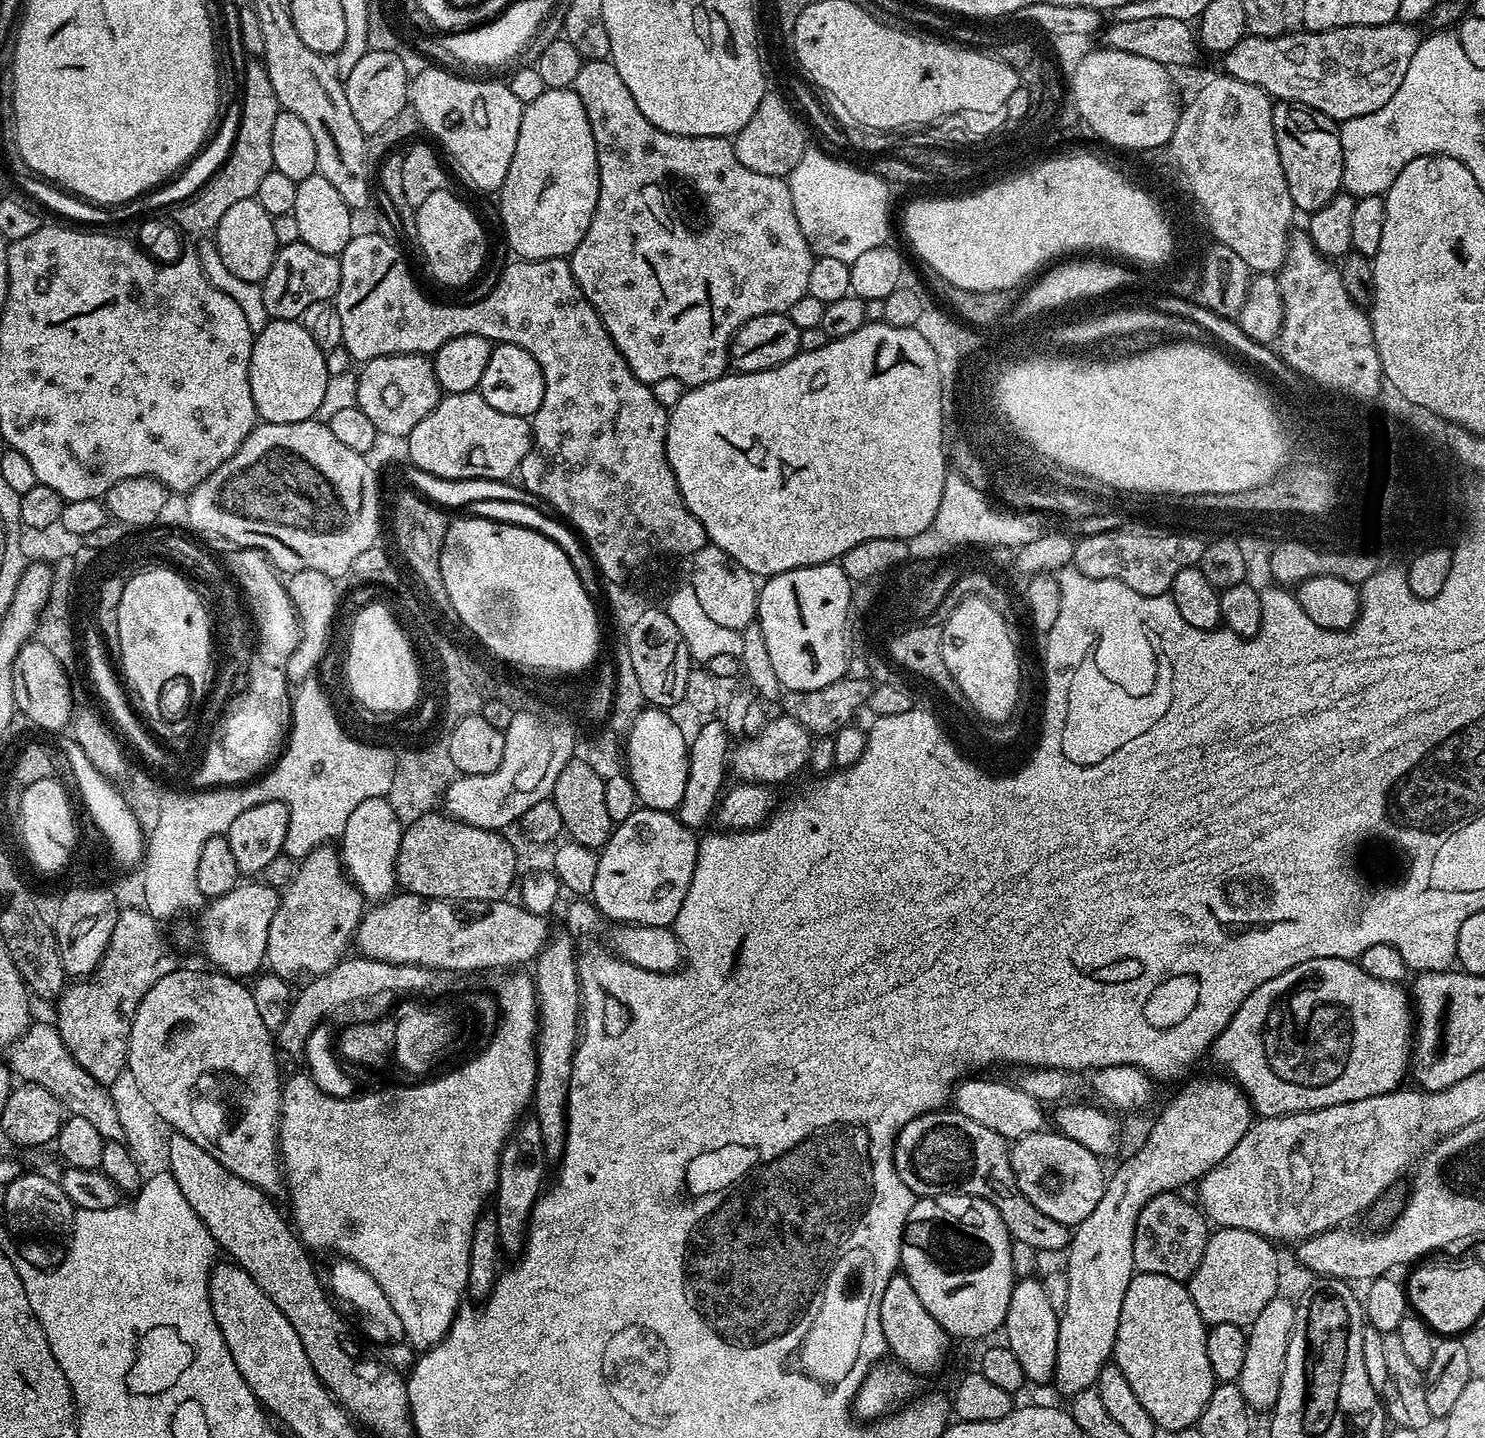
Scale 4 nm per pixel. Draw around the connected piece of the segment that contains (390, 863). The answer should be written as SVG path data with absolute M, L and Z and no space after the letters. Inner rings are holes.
M383 796L366 798L366 802L358 805L354 814L350 814L342 837L342 859L348 879L363 894L365 901L387 900L397 891L396 859L403 833L404 828Z

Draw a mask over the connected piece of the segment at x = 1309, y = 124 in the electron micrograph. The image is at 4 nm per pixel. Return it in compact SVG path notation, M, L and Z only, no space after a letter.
M1293 100L1273 103L1272 121L1274 142L1278 146L1282 170L1286 174L1286 186L1290 186L1290 198L1301 213L1317 212L1341 191L1344 183L1342 142L1337 121Z

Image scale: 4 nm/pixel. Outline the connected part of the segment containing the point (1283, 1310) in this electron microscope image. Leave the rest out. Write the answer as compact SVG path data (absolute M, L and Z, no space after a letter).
M1277 1294L1273 1300L1266 1302L1262 1314L1258 1314L1258 1318L1254 1318L1247 1329L1246 1359L1238 1383L1242 1398L1246 1398L1253 1413L1268 1414L1276 1407L1282 1386L1282 1370L1286 1366L1286 1350L1290 1346L1290 1334L1294 1330L1295 1321L1296 1304L1288 1301L1284 1294Z

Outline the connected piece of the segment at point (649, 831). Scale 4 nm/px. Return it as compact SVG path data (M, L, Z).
M637 807L630 818L613 827L612 837L598 855L590 899L605 921L659 928L675 925L698 858L697 833L685 826L679 815Z

